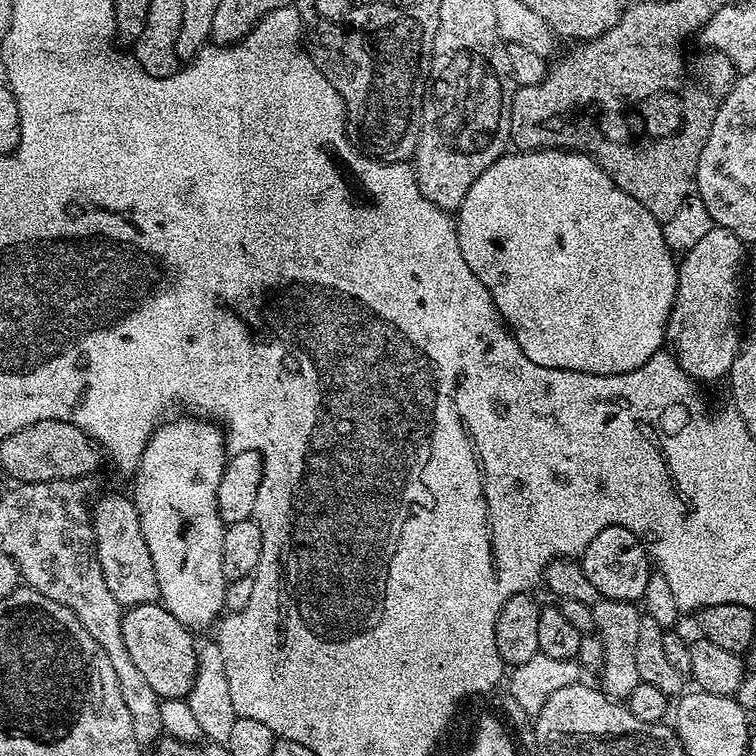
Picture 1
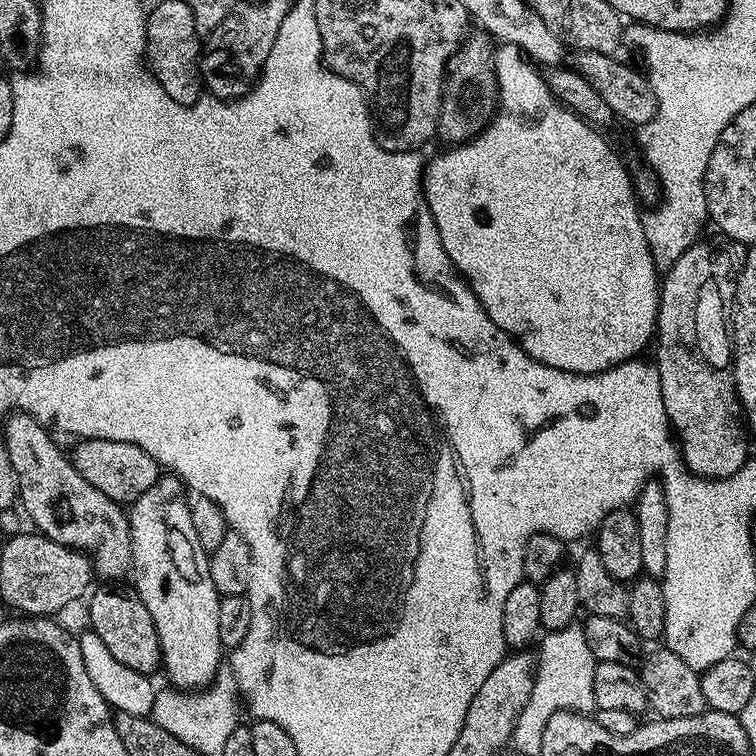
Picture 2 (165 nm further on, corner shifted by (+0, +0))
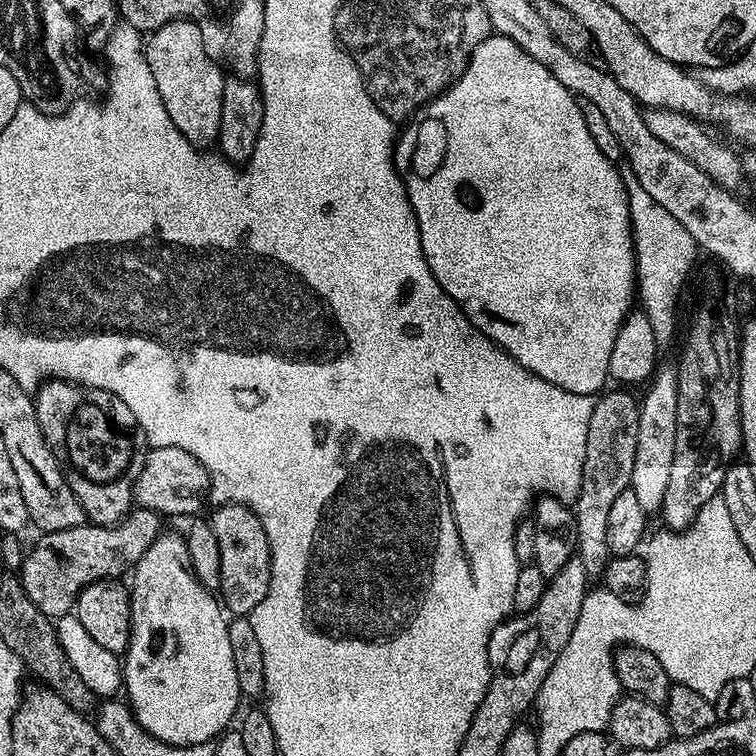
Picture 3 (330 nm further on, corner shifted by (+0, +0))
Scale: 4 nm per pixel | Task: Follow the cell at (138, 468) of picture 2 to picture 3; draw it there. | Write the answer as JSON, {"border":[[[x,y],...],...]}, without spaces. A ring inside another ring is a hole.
{"border":[[[162,446],[161,448],[149,449],[144,458],[142,474],[139,475],[133,488],[133,499],[142,508],[153,509],[159,512],[161,517],[186,516],[191,517],[208,496],[208,472],[186,450],[178,446]],[[194,512],[194,513],[191,513]]]}

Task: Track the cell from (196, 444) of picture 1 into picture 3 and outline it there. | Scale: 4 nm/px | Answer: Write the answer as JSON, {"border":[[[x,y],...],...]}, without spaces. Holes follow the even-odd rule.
{"border":[[[165,531],[150,548],[146,554],[137,562],[136,567],[131,569],[132,584],[130,583],[130,595],[132,598],[132,629],[130,630],[130,642],[128,651],[122,656],[123,669],[123,691],[128,691],[126,703],[136,716],[136,721],[156,740],[161,740],[174,746],[190,746],[191,744],[207,744],[215,741],[229,727],[228,724],[237,715],[236,707],[242,702],[242,695],[238,686],[237,671],[234,670],[233,650],[230,647],[229,635],[227,633],[229,617],[222,607],[221,601],[211,591],[204,588],[202,582],[195,576],[191,568],[190,555],[187,554],[187,542],[180,532]]]}

